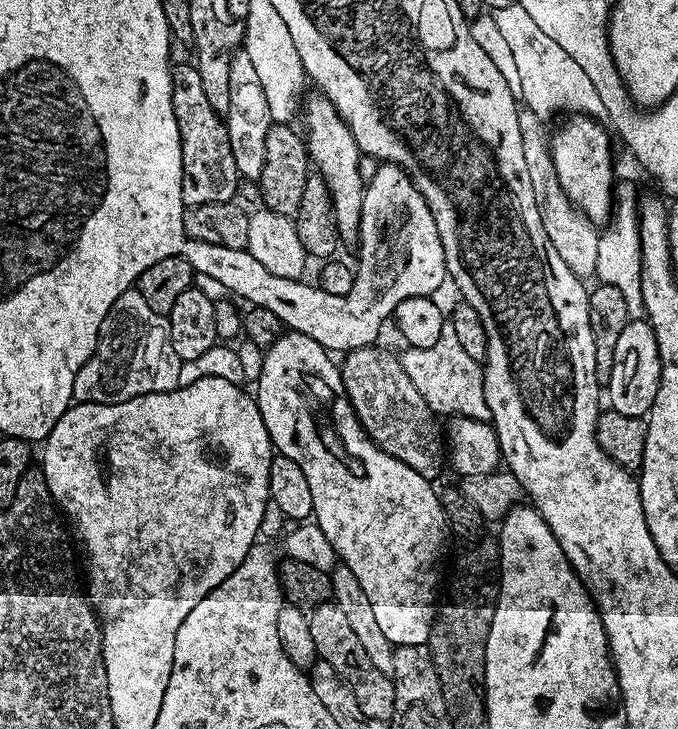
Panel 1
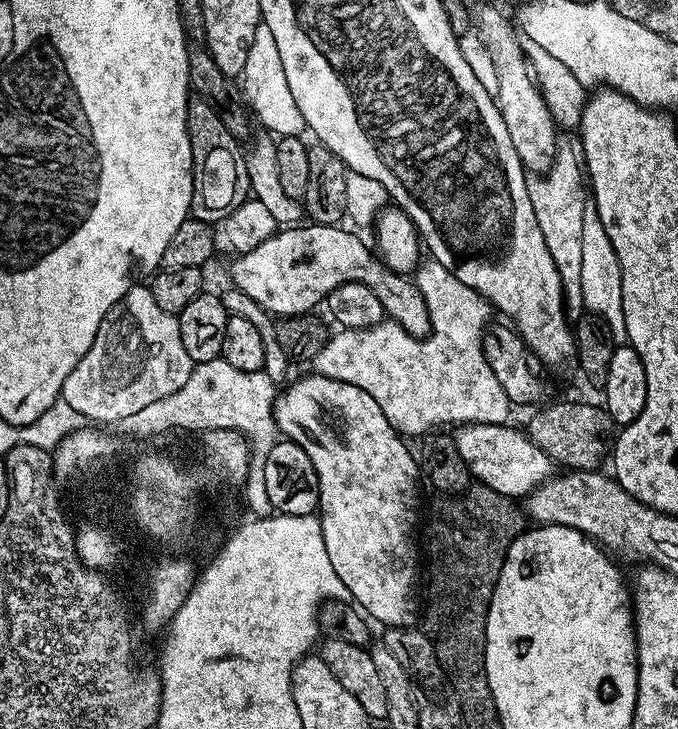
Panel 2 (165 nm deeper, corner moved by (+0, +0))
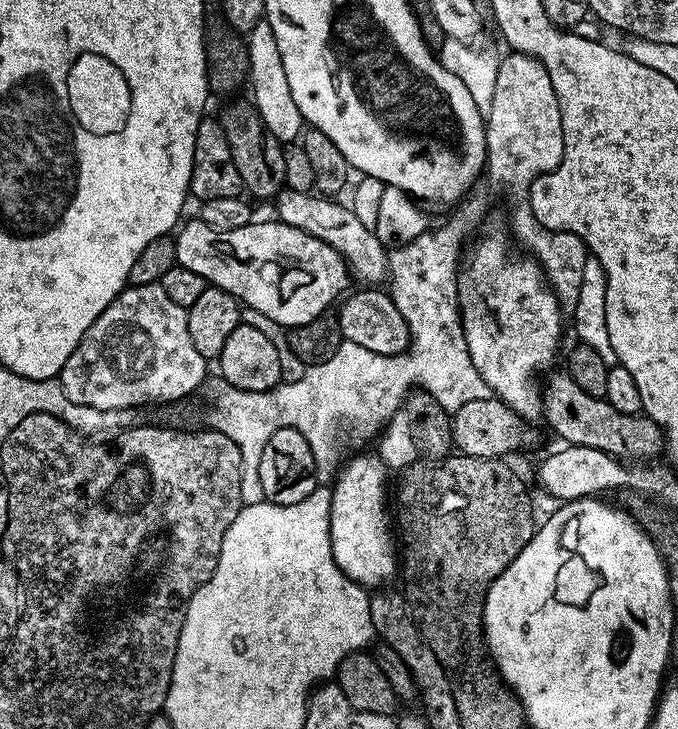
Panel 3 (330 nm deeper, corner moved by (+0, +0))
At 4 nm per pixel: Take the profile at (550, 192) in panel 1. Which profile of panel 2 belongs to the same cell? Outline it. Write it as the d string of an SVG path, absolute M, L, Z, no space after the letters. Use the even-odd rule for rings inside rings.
M480 8L474 12L474 28L492 56L498 78L496 105L500 107L502 122L506 122L506 130L510 130L510 142L514 142L518 158L529 173L547 173L547 168L551 169L557 163L558 125L543 93L530 75L530 65L524 55L522 40L512 33L507 18L496 8Z

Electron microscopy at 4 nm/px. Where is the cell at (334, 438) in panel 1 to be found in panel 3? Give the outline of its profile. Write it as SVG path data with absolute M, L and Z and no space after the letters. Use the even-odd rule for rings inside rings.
M376 454L356 456L350 460L339 469L331 485L332 557L348 579L364 585L365 589L376 590L387 585L384 583L398 572L398 548L394 543L394 528L390 523L390 488L387 488L389 473L384 461Z

